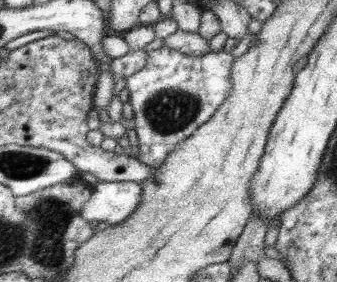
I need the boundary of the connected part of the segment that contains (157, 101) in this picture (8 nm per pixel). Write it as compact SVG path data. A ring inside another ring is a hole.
M164 46L148 52L143 70L125 79L139 139L139 152L134 155L137 160L153 168L162 165L166 156L213 117L233 88L231 68L234 60L233 55L224 50L189 56Z

